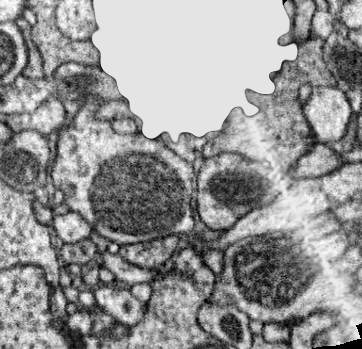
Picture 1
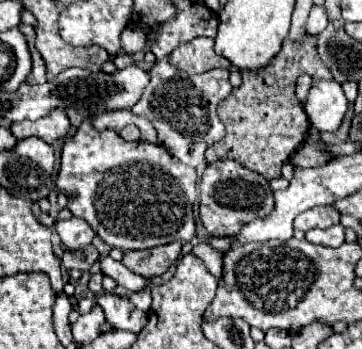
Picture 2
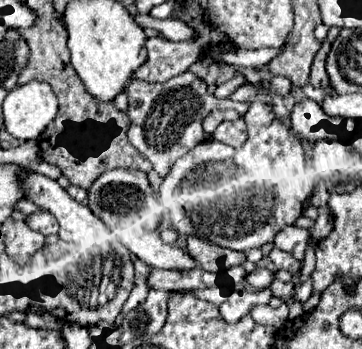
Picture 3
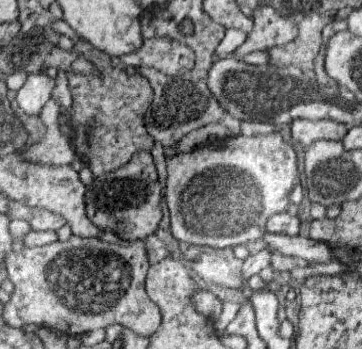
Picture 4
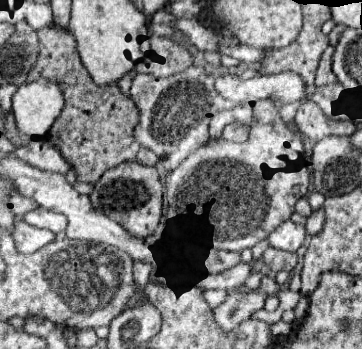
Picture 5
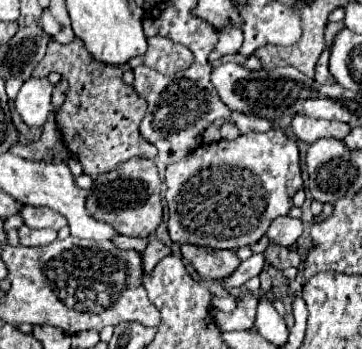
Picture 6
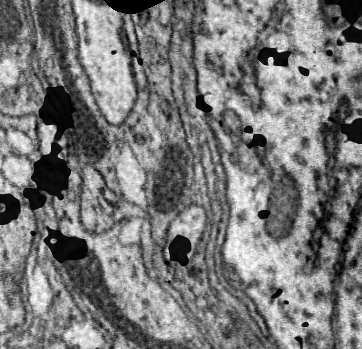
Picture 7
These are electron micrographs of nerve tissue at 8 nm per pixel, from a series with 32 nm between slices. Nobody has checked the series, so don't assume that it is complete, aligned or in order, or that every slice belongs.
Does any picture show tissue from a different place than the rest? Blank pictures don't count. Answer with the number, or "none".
7

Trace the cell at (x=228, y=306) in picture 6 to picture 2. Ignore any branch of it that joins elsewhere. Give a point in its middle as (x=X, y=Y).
(x=142, y=299)

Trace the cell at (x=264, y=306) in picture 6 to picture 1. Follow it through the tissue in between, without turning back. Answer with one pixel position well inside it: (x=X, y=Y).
(x=79, y=324)

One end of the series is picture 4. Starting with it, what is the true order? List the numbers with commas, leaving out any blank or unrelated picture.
4, 6, 2, 1, 5, 3

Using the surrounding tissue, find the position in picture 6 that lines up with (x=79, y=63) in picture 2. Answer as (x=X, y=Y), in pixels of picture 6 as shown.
(x=282, y=63)

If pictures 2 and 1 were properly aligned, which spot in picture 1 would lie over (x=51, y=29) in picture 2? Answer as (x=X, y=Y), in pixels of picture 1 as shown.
(x=48, y=22)

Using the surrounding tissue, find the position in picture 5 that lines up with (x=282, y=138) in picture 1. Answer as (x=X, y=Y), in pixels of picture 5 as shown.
(x=79, y=130)

